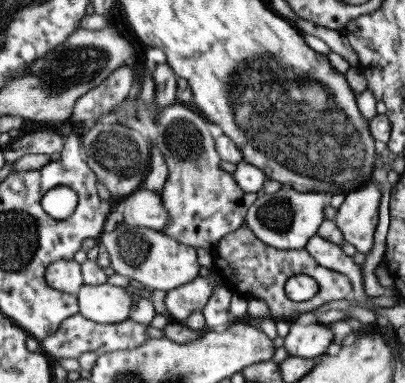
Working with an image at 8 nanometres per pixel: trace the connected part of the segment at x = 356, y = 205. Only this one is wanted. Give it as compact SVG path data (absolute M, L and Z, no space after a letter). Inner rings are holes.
M370 180L362 188L345 194L332 220L342 239L360 254L367 255L373 246L379 200L380 191Z

